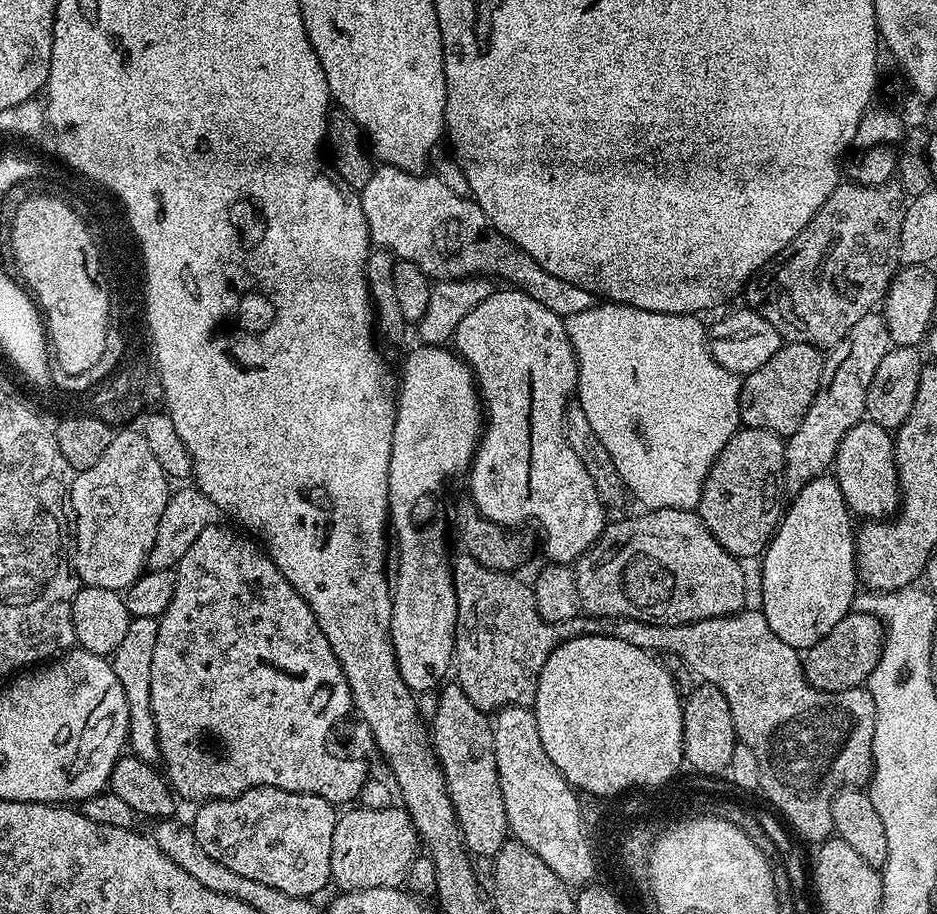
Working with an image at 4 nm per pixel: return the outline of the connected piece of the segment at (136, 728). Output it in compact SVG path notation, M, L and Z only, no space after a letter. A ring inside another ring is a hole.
M131 617L128 621L126 638L118 645L118 650L113 652L110 663L114 674L118 674L118 682L122 682L122 690L126 694L128 703L128 743L131 755L149 762L160 760L160 743L154 714L150 706L150 658L154 658L154 642L158 638L157 618Z

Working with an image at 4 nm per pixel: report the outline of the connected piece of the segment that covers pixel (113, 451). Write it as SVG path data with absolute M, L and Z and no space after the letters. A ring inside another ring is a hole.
M120 430L113 435L110 446L106 446L106 454L102 454L102 458L98 458L98 462L94 462L94 466L90 466L86 470L77 473L70 482L70 506L74 508L77 516L76 520L76 560L74 556L74 572L78 577L81 585L89 588L105 588L106 590L114 590L123 593L131 584L145 571L148 555L151 547L154 546L155 535L158 534L158 522L162 515L162 510L166 509L168 497L170 495L170 477L162 470L162 466L158 466L158 458L154 458L154 453L150 451L150 446L146 446L146 438L143 431L128 432L132 430Z

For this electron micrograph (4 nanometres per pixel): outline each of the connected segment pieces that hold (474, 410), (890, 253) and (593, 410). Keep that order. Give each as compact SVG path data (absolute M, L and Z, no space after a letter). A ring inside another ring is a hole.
M416 346L416 349L413 350L412 353L409 354L408 357L404 360L404 373L400 376L400 388L398 384L398 395L396 396L396 421L394 422L394 438L392 439L392 453L390 454L390 470L388 471L388 514L390 517L390 528L394 533L396 531L396 552L400 557L397 558L396 564L396 580L394 576L394 583L391 585L390 591L392 593L392 649L394 650L394 654L396 655L396 665L398 666L398 670L402 674L402 682L406 682L406 686L411 688L413 693L421 694L424 692L431 692L433 689L437 687L445 679L444 675L449 675L450 669L454 664L454 653L456 650L456 591L454 590L454 586L452 585L452 569L450 567L450 556L447 556L448 548L444 545L444 535L447 532L450 532L450 524L446 519L444 521L444 508L440 505L440 491L443 490L444 487L447 486L448 480L452 480L455 476L460 476L469 471L472 466L472 457L476 454L476 446L480 443L480 438L482 435L482 401L480 399L480 394L476 386L476 381L472 374L472 369L468 367L467 364L464 363L463 360L460 359L459 355L455 351L449 350L444 346Z
M841 182L837 184L834 194L830 194L830 198L826 198L826 202L822 202L822 206L818 210L818 214L814 214L814 218L810 218L810 222L803 230L794 238L794 242L790 242L790 246L786 246L786 250L782 250L776 256L775 260L768 265L767 269L752 277L742 289L742 297L751 311L757 312L762 318L766 318L766 322L770 322L774 326L774 330L778 330L778 334L787 343L790 344L809 344L821 350L831 350L835 344L842 342L842 338L846 338L846 334L850 334L851 328L855 326L859 320L868 312L873 311L888 295L888 288L892 285L892 278L898 271L898 261L900 258L900 231L902 230L902 218L906 207L906 197L900 190L899 183L889 182L887 184L877 184L875 186L865 186L855 182Z
M596 302L590 310L582 310L582 314L570 314L564 317L566 334L572 343L572 349L576 355L576 365L578 366L578 378L576 379L575 395L586 410L586 419L590 422L590 427L594 429L594 434L602 446L610 454L618 474L622 478L625 489L637 500L644 504L645 509L673 508L674 510L696 510L700 506L700 491L708 477L708 471L712 469L712 463L718 458L718 454L730 442L730 438L741 427L740 422L740 385L741 377L735 376L730 370L726 370L710 354L708 349L709 333L699 315L693 314L683 316L682 314L662 314L661 312L651 312L635 308L629 304L614 304L611 302Z

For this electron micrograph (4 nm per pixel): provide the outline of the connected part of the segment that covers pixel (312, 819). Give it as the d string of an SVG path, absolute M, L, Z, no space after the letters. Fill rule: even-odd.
M247 788L241 796L235 796L232 800L205 800L197 808L200 809L197 810L196 817L190 820L190 827L192 833L196 836L198 846L202 846L202 850L206 850L206 854L210 854L210 858L214 858L214 862L222 862L222 866L228 867L229 870L234 870L246 878L254 878L254 882L262 882L274 890L282 890L291 896L312 898L317 895L315 892L322 891L326 886L329 887L332 879L330 846L334 842L334 826L338 819L338 812L326 798L315 796L309 792L291 792L290 790L278 790L277 788Z

